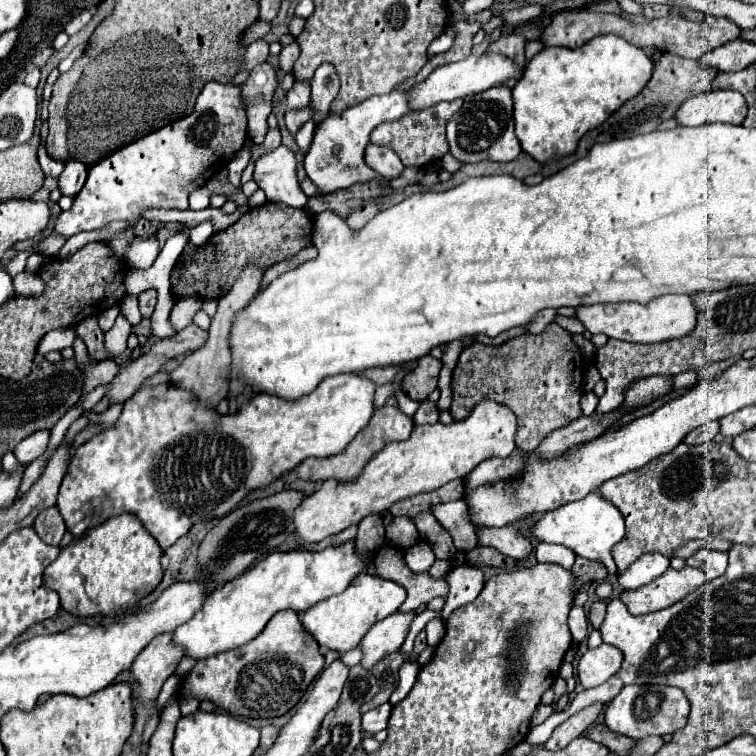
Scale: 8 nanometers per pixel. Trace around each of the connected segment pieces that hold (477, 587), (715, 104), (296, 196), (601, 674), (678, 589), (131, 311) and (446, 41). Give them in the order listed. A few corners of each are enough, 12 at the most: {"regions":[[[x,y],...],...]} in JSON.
{"regions":[[[460,565],[446,575],[450,595],[442,609],[450,613],[472,603],[484,587],[478,567]],[[706,91],[686,99],[680,125],[742,125],[748,113],[738,91]],[[294,153],[256,159],[254,181],[272,203],[304,209]],[[602,643],[578,661],[584,689],[608,681],[622,665],[622,651]],[[668,569],[652,583],[624,591],[632,615],[678,603],[700,587],[700,569]],[[124,297],[120,309],[132,325],[142,321],[136,297]],[[448,27],[428,47],[428,58],[445,52],[454,43]]]}

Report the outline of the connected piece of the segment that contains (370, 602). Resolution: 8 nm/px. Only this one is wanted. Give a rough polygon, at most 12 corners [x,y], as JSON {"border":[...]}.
{"border":[[360,573],[302,611],[322,651],[358,647],[406,599],[402,585]]}

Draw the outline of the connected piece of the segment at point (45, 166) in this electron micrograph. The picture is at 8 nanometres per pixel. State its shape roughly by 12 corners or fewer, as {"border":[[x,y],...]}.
{"border":[[44,145],[38,161],[46,177],[60,177],[64,163],[48,159]]}

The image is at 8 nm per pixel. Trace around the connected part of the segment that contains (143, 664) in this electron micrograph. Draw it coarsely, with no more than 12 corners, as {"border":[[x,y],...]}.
{"border":[[154,637],[130,673],[142,705],[156,701],[184,649]]}

